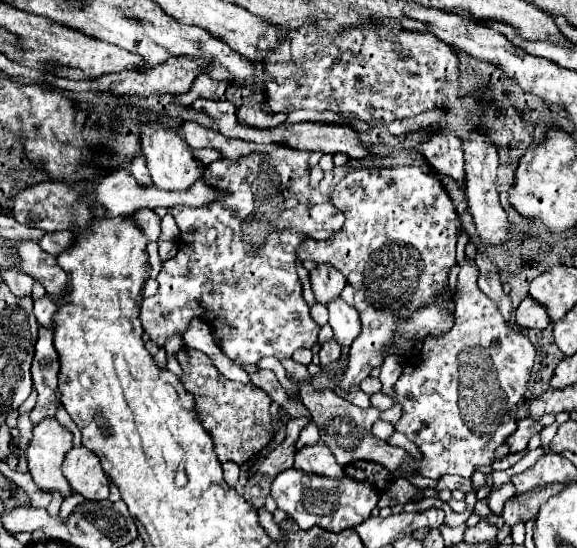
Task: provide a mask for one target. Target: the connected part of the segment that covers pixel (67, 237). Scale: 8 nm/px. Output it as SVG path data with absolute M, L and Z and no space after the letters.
M55 231L55 233L45 233L39 239L39 245L45 253L49 255L59 255L63 249L73 245L73 233L71 231Z

